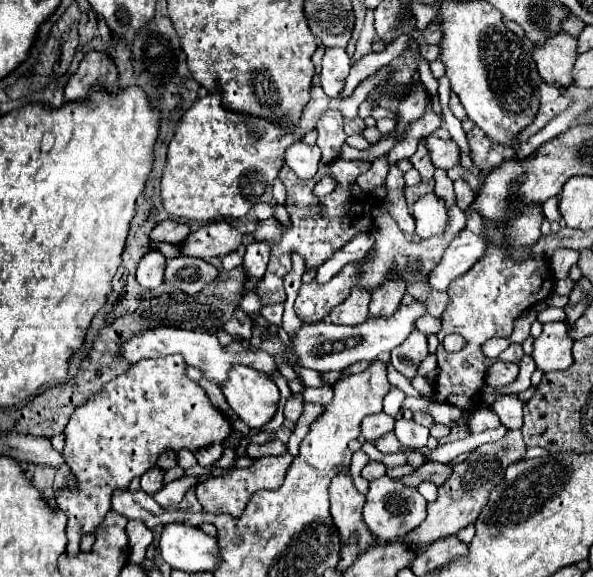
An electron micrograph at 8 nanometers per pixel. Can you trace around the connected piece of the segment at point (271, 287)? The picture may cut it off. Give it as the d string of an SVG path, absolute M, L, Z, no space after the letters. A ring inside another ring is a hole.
M337 159L331 165L323 167L323 173L317 173L313 179L303 181L299 179L289 167L283 167L279 173L279 179L287 187L287 211L291 217L291 227L283 227L277 223L273 217L257 223L255 237L253 241L267 241L271 247L271 259L269 259L269 271L265 273L263 281L259 283L259 297L263 305L271 303L283 303L285 301L285 289L283 289L283 277L291 271L291 255L299 253L305 257L307 267L319 267L323 261L327 261L337 249L341 249L347 241L357 237L363 231L373 229L373 215L371 209L375 201L369 197L367 201L355 201L349 193L349 183L357 179L357 175L365 173L371 165L367 161L347 161L347 159ZM323 177L333 177L337 187L333 193L325 195L323 199L313 195L313 187L323 179ZM323 203L323 211L311 211L311 205Z

